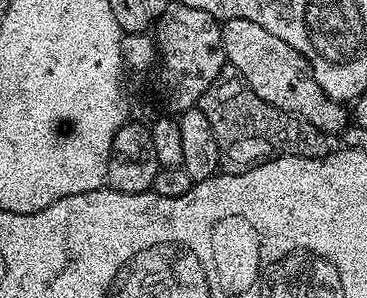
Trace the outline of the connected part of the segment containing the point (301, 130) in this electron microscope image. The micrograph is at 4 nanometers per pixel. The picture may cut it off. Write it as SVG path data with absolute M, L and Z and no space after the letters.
M238 75L227 76L220 76L218 81L214 81L205 91L205 95L201 95L197 106L205 115L205 119L209 119L209 127L213 127L219 156L226 172L248 173L251 169L256 169L258 165L264 165L266 161L276 161L278 157L300 157L301 159L318 161L320 157L331 156L333 152L332 138L328 134L313 127L313 123L309 123L297 115L286 113L265 103L265 99L261 99L261 95L257 95L257 91L253 91L247 86L247 82L242 77Z

